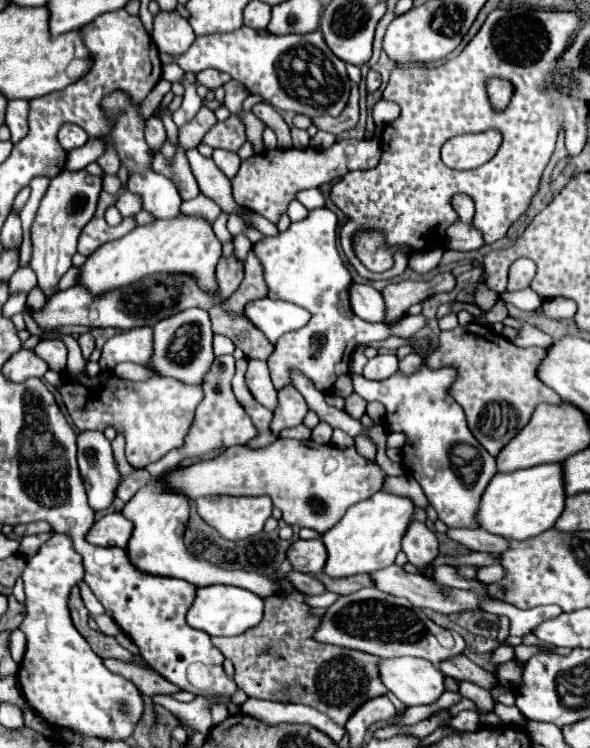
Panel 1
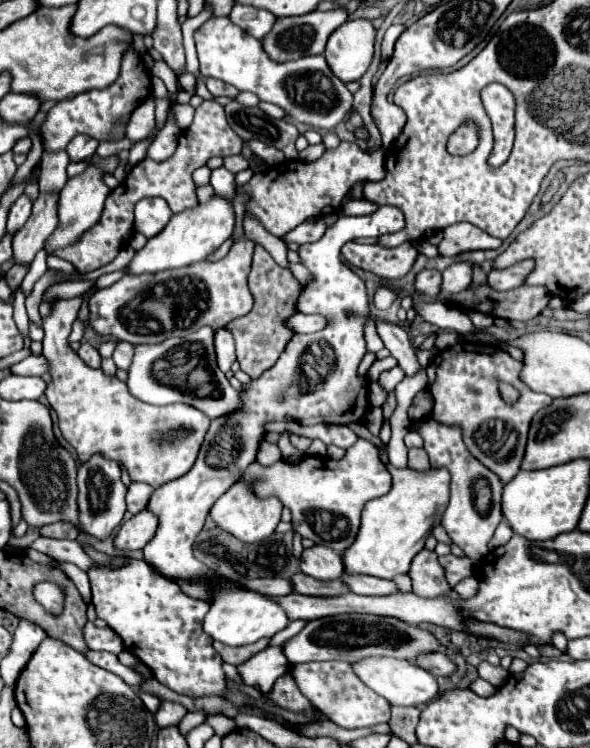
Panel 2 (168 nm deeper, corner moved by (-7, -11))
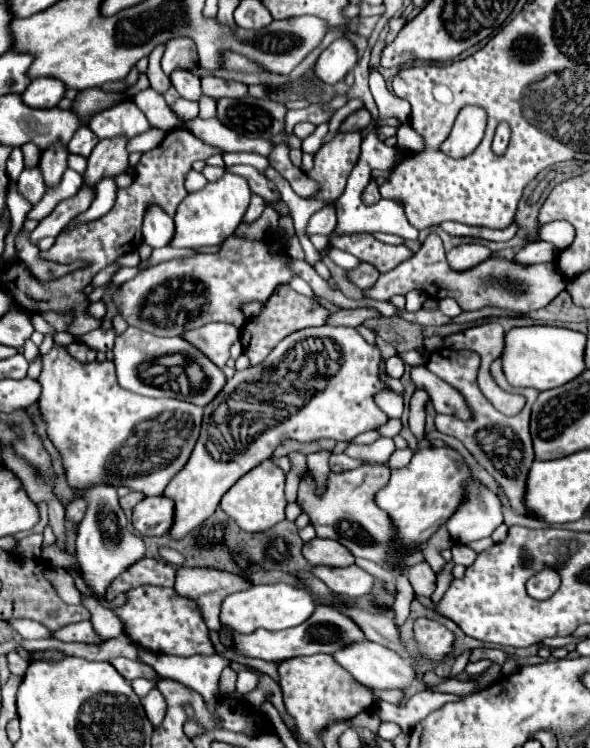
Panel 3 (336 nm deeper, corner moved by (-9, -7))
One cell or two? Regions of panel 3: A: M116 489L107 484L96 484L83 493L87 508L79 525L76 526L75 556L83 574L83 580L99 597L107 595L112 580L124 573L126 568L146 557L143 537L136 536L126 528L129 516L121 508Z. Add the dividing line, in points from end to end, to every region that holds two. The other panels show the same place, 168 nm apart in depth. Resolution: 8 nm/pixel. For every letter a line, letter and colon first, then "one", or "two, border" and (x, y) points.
A: one

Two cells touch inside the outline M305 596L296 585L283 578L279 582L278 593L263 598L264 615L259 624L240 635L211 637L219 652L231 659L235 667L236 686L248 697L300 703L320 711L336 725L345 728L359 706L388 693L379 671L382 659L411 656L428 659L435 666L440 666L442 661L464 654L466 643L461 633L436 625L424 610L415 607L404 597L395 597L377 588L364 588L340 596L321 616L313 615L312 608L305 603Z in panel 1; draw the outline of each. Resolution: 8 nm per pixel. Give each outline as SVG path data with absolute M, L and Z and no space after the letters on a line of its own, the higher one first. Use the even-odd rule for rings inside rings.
M283 578L279 582L278 593L263 598L264 615L259 624L255 624L240 635L212 636L212 643L225 658L231 659L235 667L236 686L247 693L248 697L300 703L320 711L336 725L345 728L345 724L359 706L366 704L370 699L386 696L388 693L379 671L382 658L348 647L316 641L314 635L320 627L322 616L313 615L312 608L305 603L305 596L296 588L296 585L292 585L287 578Z
M364 588L340 596L326 610L314 635L316 641L326 644L363 651L382 659L404 656L428 659L435 666L464 654L466 648L461 633L436 625L424 610L415 607L404 597L395 597L377 588Z

